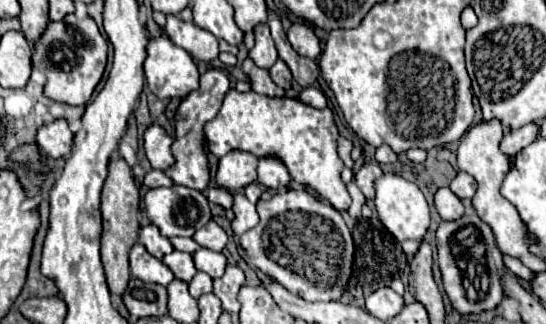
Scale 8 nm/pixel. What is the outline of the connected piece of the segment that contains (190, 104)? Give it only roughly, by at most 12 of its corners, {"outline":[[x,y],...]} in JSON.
{"outline":[[209,68],[175,112],[173,184],[207,188],[203,126],[215,118],[227,74]]}

